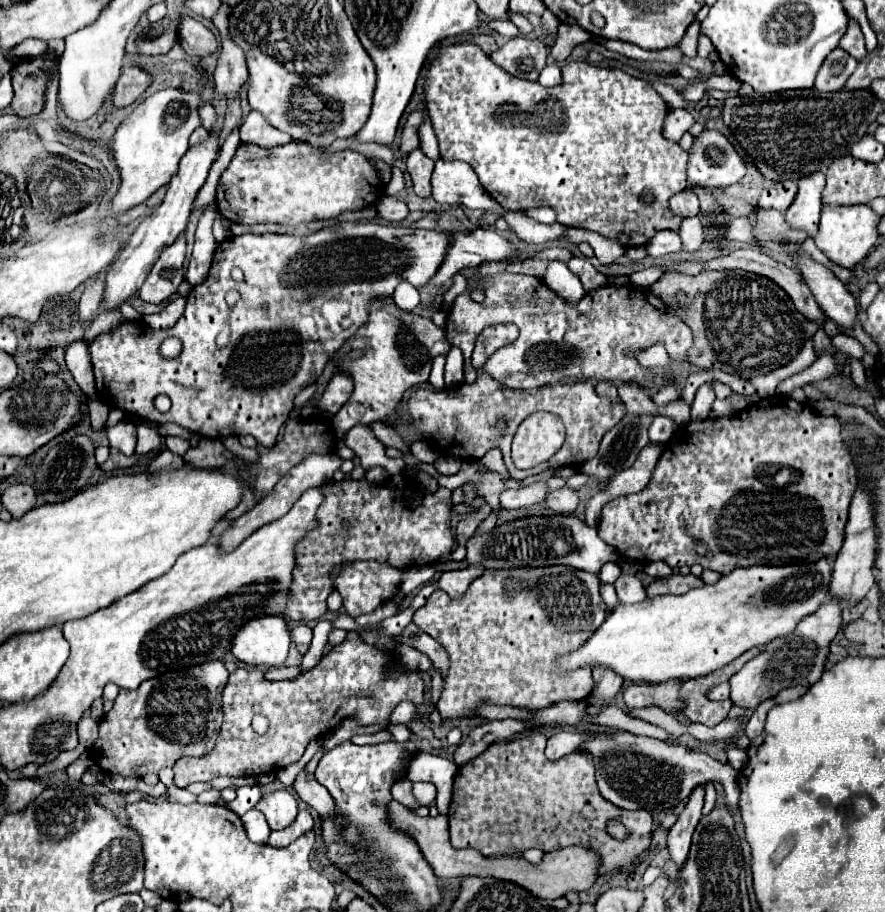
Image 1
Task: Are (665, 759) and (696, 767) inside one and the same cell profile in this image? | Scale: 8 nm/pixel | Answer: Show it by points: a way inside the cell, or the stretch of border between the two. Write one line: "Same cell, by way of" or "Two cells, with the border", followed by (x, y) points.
Same cell, by way of (681, 760)

